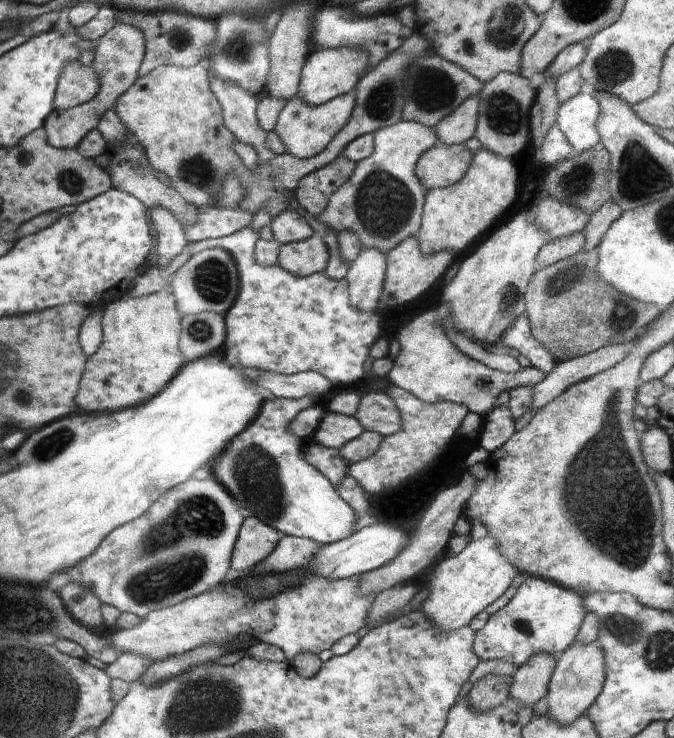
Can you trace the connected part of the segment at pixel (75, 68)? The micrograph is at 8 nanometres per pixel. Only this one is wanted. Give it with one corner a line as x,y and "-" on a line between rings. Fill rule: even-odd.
80,61
68,63
60,81
55,105
58,110
68,110
94,100
101,89
96,69
83,66

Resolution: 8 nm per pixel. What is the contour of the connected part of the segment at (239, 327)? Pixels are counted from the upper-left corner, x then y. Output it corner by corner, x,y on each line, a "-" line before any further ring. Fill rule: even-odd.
246,227
224,238
191,242
184,248
184,253
197,254
208,248
220,247
231,253
239,268
239,296
234,307
227,314
227,343
225,344
228,358
236,358
232,362
240,368
248,378
254,379
263,371
283,375
295,375
304,371
316,371
323,374
332,386
352,386
364,376
364,362
368,358
368,350
372,342
382,332
382,318
376,311
363,311
351,304
350,288
347,278
335,279
325,272
314,275
296,276
283,269
277,262
264,266
255,258
255,244
260,235
256,229

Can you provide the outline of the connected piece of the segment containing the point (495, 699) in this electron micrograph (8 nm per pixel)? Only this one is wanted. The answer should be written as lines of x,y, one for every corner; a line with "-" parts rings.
487,674
472,684
467,699
471,700
474,708
495,707
508,702
512,682
510,676

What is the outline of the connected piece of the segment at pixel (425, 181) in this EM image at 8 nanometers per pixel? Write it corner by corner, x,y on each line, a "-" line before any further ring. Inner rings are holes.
438,143
420,156
415,172
420,182
430,191
454,186
462,181
472,162
472,152
466,148
466,143

